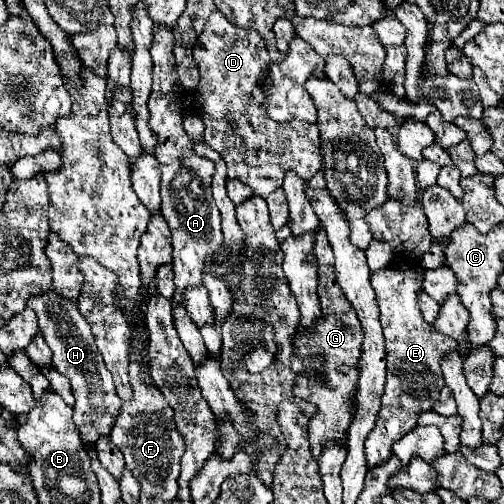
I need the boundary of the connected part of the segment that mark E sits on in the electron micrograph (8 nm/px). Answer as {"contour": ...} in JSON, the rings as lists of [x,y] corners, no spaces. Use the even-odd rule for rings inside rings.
{"contour":[[[408,266],[406,268],[387,267],[372,274],[372,288],[376,292],[376,300],[378,300],[378,308],[380,308],[380,322],[384,328],[384,338],[386,338],[386,386],[384,386],[384,394],[382,394],[382,408],[378,412],[378,420],[374,430],[368,434],[366,438],[366,460],[368,460],[368,468],[376,466],[376,462],[384,462],[384,458],[388,458],[388,454],[392,452],[392,444],[396,440],[400,440],[408,430],[412,430],[418,422],[418,416],[426,410],[432,410],[440,390],[444,388],[444,376],[440,374],[440,358],[444,356],[446,350],[456,350],[458,342],[454,338],[448,338],[444,334],[440,334],[433,324],[426,324],[422,314],[420,314],[420,306],[418,306],[418,296],[422,292],[422,276],[424,276],[424,268],[420,266]]]}

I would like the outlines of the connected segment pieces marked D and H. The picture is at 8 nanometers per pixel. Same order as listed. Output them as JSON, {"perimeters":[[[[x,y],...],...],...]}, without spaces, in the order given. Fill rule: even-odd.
{"perimeters":[[[[214,12],[198,36],[192,56],[200,70],[200,84],[194,92],[196,116],[200,116],[206,126],[204,140],[208,146],[222,154],[230,180],[242,180],[258,196],[266,198],[272,190],[282,186],[282,178],[288,170],[296,170],[296,174],[304,176],[304,180],[310,180],[312,174],[320,170],[320,134],[316,126],[300,120],[280,124],[266,114],[268,86],[264,76],[272,62],[262,40],[256,38],[252,30],[232,26],[224,14]],[[226,116],[242,116],[242,128],[232,130]]],[[[34,294],[28,298],[26,306],[30,306],[38,316],[40,332],[44,334],[50,350],[52,350],[52,366],[70,380],[72,392],[76,398],[74,404],[74,424],[78,432],[82,434],[84,442],[96,442],[100,434],[110,434],[116,414],[120,412],[120,398],[112,386],[112,374],[108,372],[104,360],[100,358],[100,352],[96,350],[92,330],[88,322],[78,312],[78,306],[74,302],[62,302],[54,304],[54,294]]]]}

